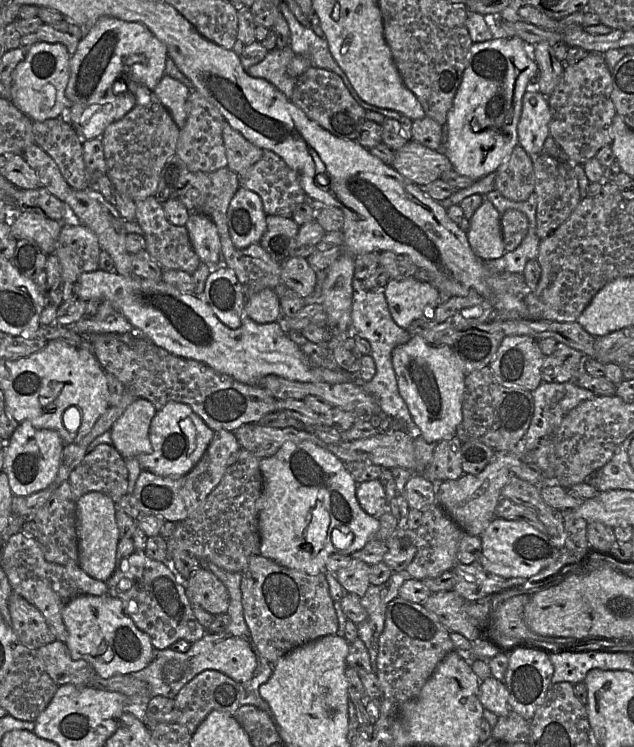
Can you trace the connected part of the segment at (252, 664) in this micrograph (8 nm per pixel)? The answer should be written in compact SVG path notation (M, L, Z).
M198 559L200 561L200 564L201 564L201 567L212 572L227 588L228 590L228 593L229 593L229 596L230 596L230 606L229 606L229 609L228 609L228 614L230 616L230 623L229 625L226 627L226 629L223 631L223 632L220 632L220 633L211 633L211 632L207 632L204 637L202 637L200 640L192 643L190 649L184 653L182 652L179 652L179 651L175 651L173 649L153 649L153 655L152 655L152 661L150 662L150 664L145 667L144 669L138 671L138 672L135 672L133 674L127 674L127 675L133 675L134 677L136 677L137 679L145 682L148 684L149 688L150 688L150 691L151 691L151 696L156 696L156 695L159 695L159 696L164 696L164 697L167 697L167 698L173 698L175 699L175 697L177 696L178 692L181 690L181 688L187 684L190 680L192 680L196 675L198 675L199 673L201 673L202 671L204 670L217 670L217 671L220 671L226 675L228 675L229 677L231 677L232 679L234 679L238 684L239 684L239 693L240 693L240 703L241 704L245 704L247 703L247 705L254 705L262 710L264 710L265 712L267 712L267 714L270 716L271 720L273 721L273 723L275 723L275 725L277 725L277 722L275 720L275 717L273 715L273 712L269 706L269 704L261 697L260 693L259 693L259 687L265 683L272 675L272 672L273 672L273 663L270 663L261 653L260 651L258 650L258 648L256 647L253 639L252 639L252 636L251 636L251 633L250 633L250 630L245 622L245 618L244 618L244 610L243 610L243 604L242 604L242 592L241 592L241 580L242 580L242 573L240 572L229 572L229 571L226 571L226 570L223 570L221 569L220 567L218 567L216 564L214 564L213 562L211 561L208 561L206 559Z

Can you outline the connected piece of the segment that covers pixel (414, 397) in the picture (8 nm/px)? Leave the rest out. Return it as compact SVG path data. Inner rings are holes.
M413 334L405 344L394 348L392 365L399 393L423 438L431 444L453 438L462 421L466 376L453 350L448 346L430 345L419 334Z

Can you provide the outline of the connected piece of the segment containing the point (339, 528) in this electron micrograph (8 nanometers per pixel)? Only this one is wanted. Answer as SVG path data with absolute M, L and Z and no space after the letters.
M289 441L284 443L274 455L260 460L260 470L263 476L263 488L258 500L258 523L260 531L259 555L265 558L271 559L290 569L295 569L307 574L319 574L326 571L325 564L332 554L339 553L351 555L354 552L361 550L376 534L380 527L379 520L376 517L367 514L360 506L356 497L357 482L345 468L344 462L333 453L311 441L302 441L299 443Z

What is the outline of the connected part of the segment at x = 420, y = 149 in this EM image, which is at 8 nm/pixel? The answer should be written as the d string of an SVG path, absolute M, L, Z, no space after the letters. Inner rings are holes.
M408 141L394 153L391 164L398 173L413 184L423 187L453 169L448 157L415 141Z

